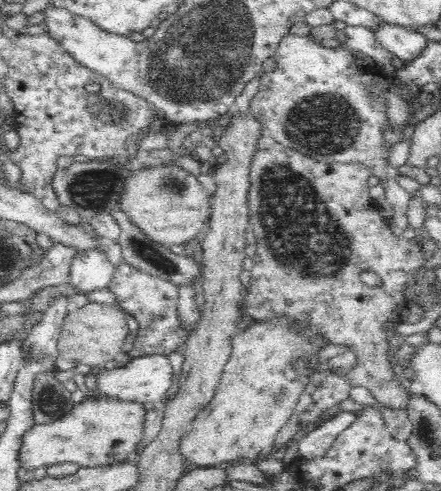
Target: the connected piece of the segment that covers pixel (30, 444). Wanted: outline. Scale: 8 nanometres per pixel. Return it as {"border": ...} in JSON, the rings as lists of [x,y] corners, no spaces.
{"border":[[[104,396],[99,397],[99,400],[85,399],[75,405],[73,412],[69,412],[60,420],[55,420],[53,424],[45,424],[45,426],[34,424],[21,435],[17,453],[18,469],[35,472],[35,470],[47,470],[47,468],[69,464],[69,462],[87,469],[111,468],[111,466],[122,464],[133,455],[139,442],[145,438],[146,414],[147,411],[143,405],[137,402],[110,400]]]}

